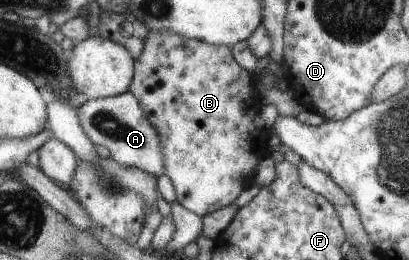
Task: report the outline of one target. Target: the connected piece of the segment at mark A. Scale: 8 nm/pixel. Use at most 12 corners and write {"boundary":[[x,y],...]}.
{"boundary":[[130,90],[77,110],[118,164],[165,174],[159,132]]}

